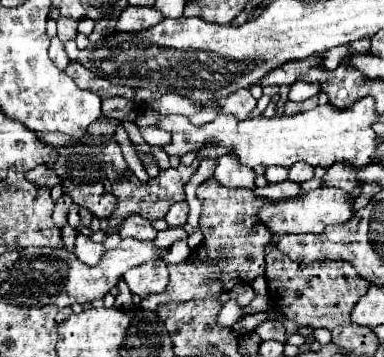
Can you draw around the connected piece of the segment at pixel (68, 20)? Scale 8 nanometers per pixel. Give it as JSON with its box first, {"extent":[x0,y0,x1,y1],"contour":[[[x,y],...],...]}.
{"extent":[58,17,78,43],"contour":[[[60,17],[58,19],[58,37],[60,37],[60,41],[66,43],[66,41],[74,39],[76,33],[78,33],[76,27],[78,27],[76,19],[72,19],[72,17]]]}

